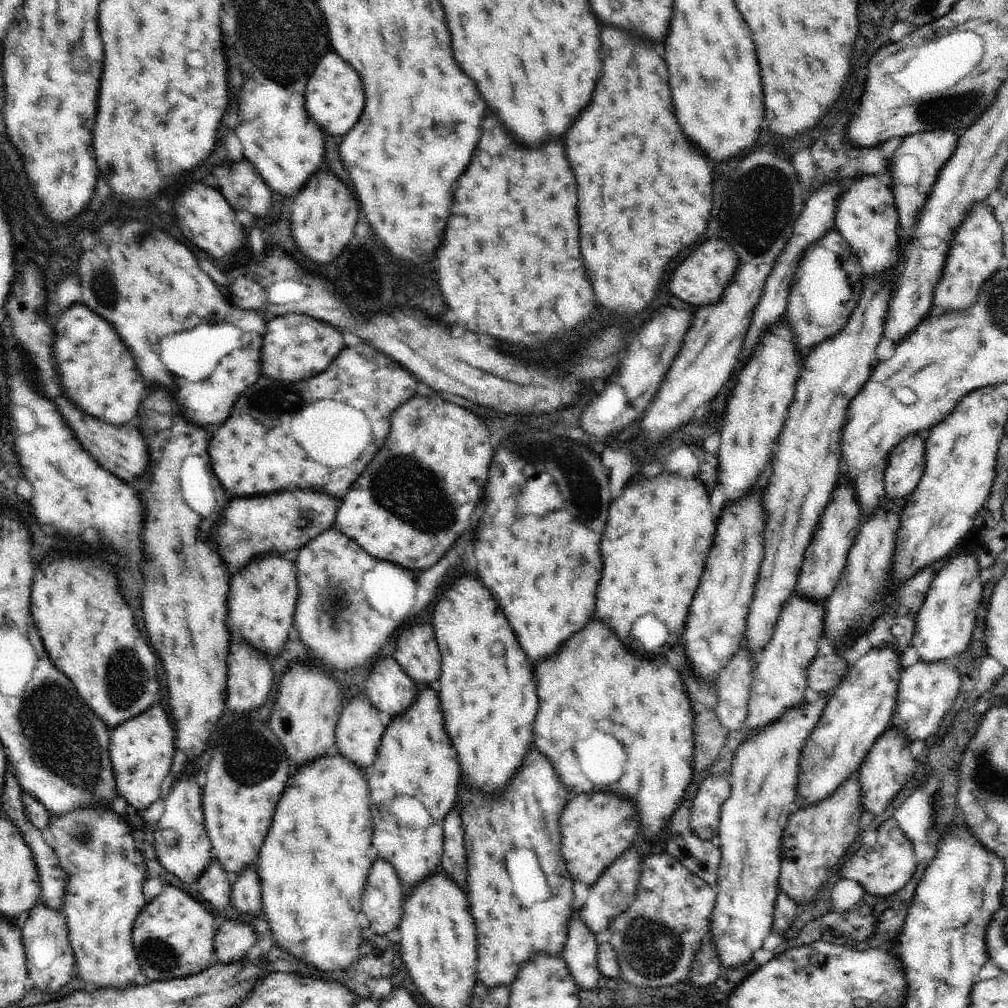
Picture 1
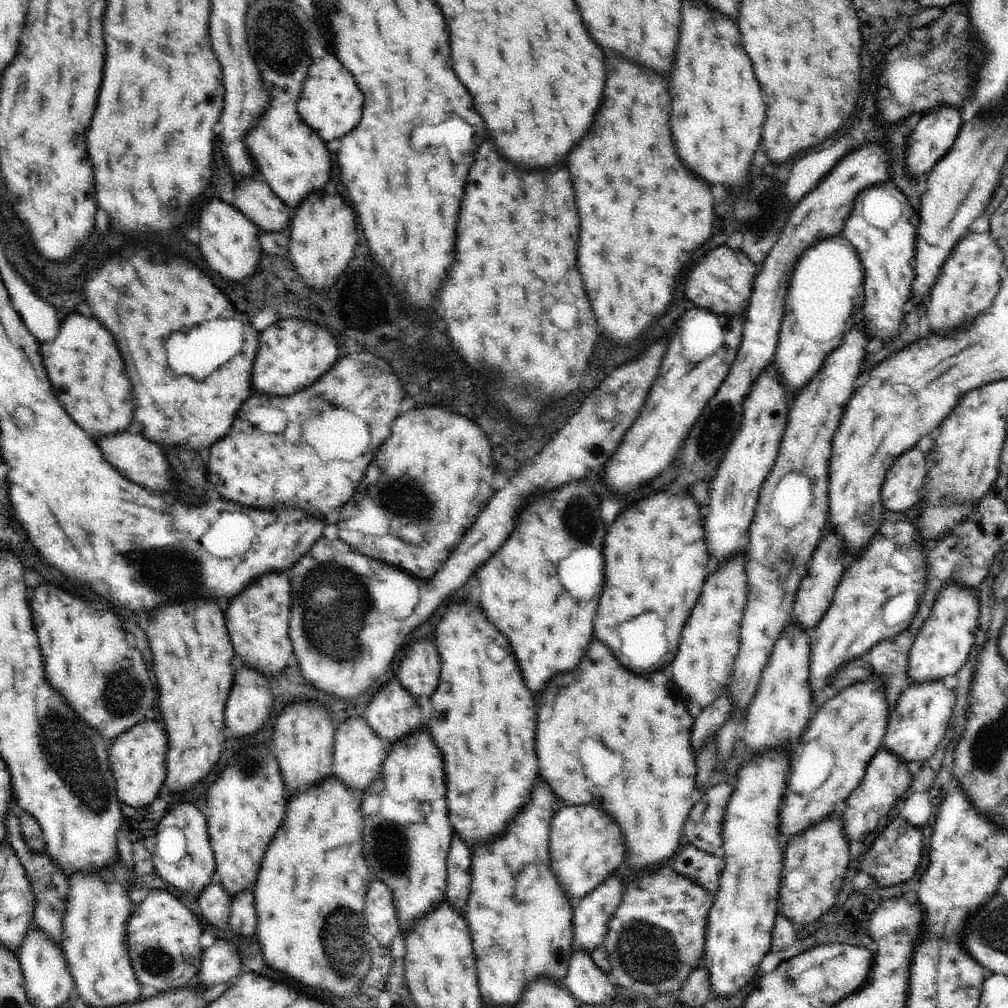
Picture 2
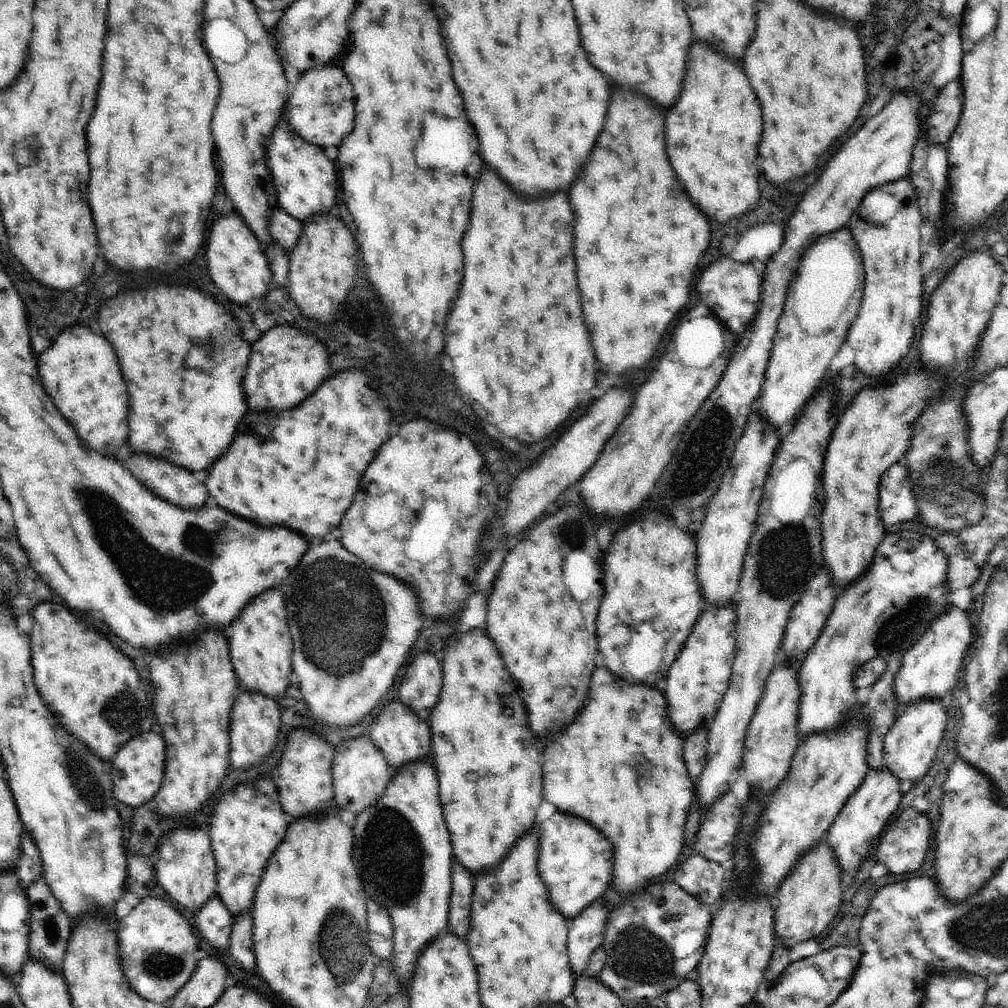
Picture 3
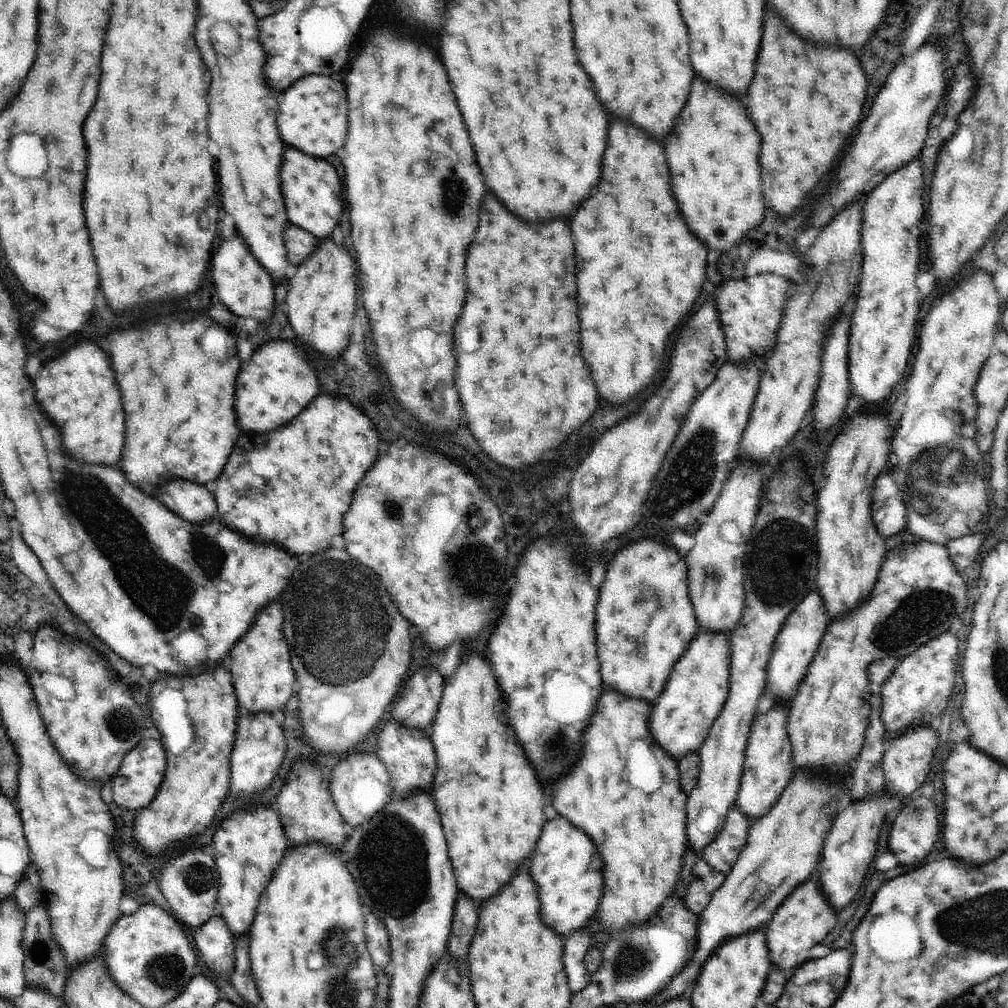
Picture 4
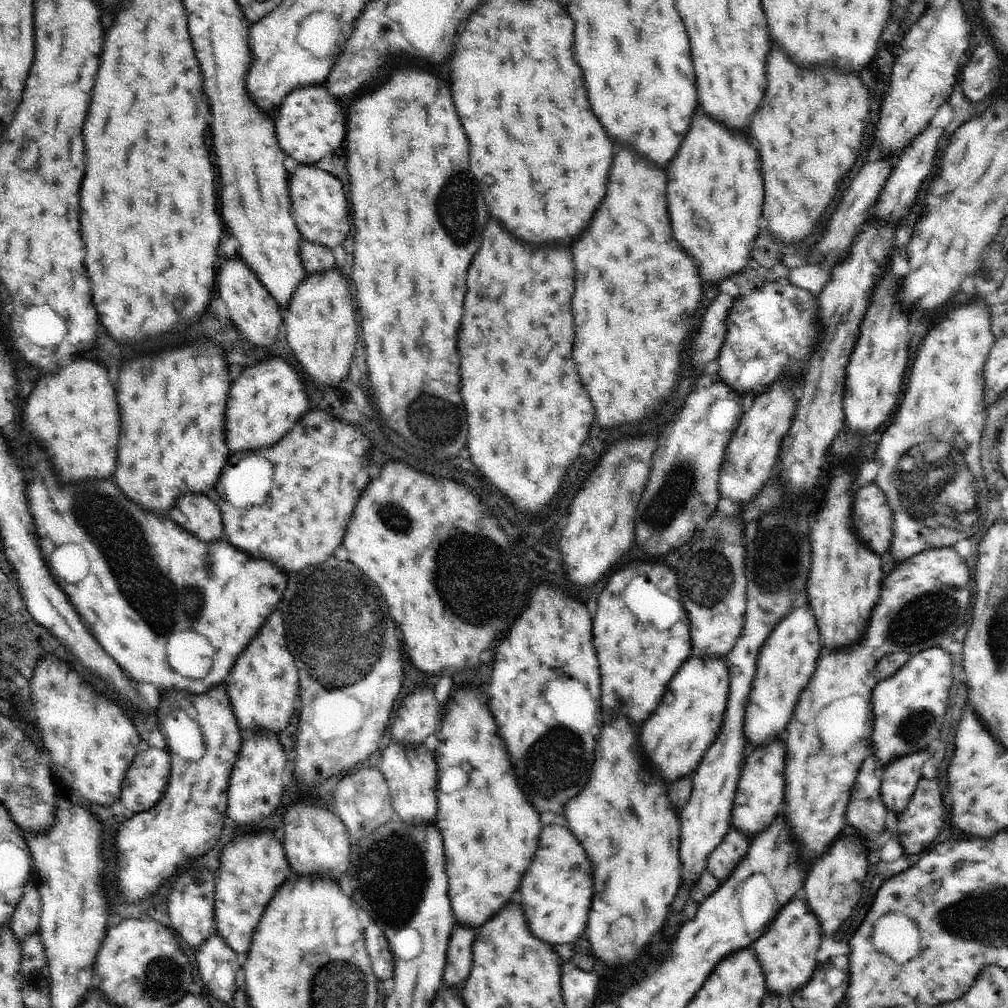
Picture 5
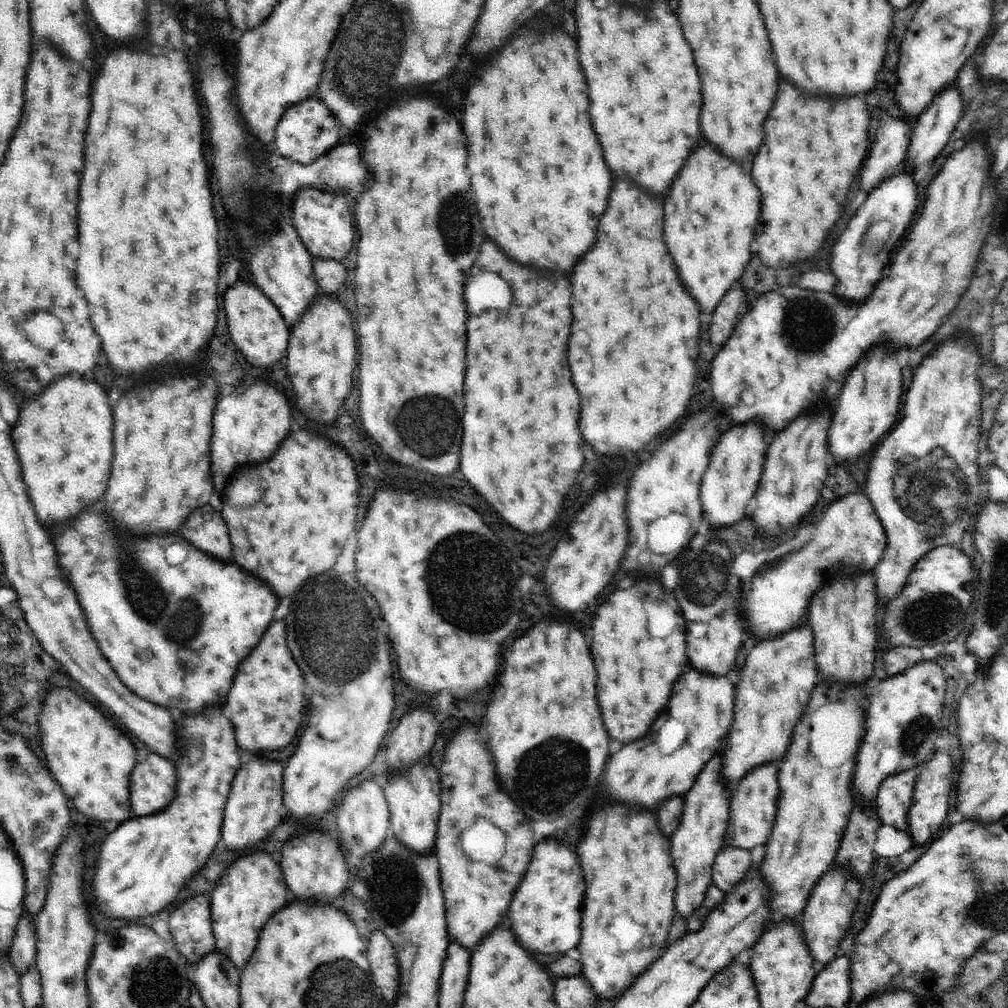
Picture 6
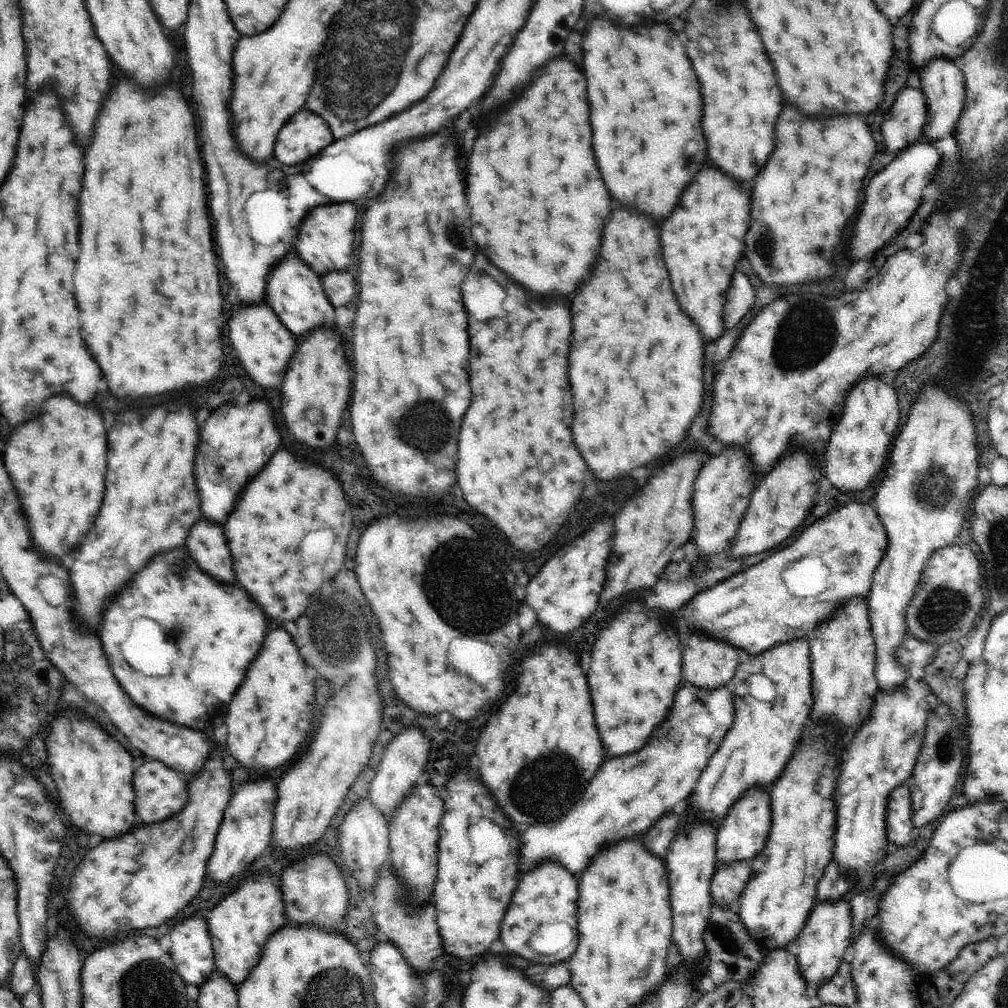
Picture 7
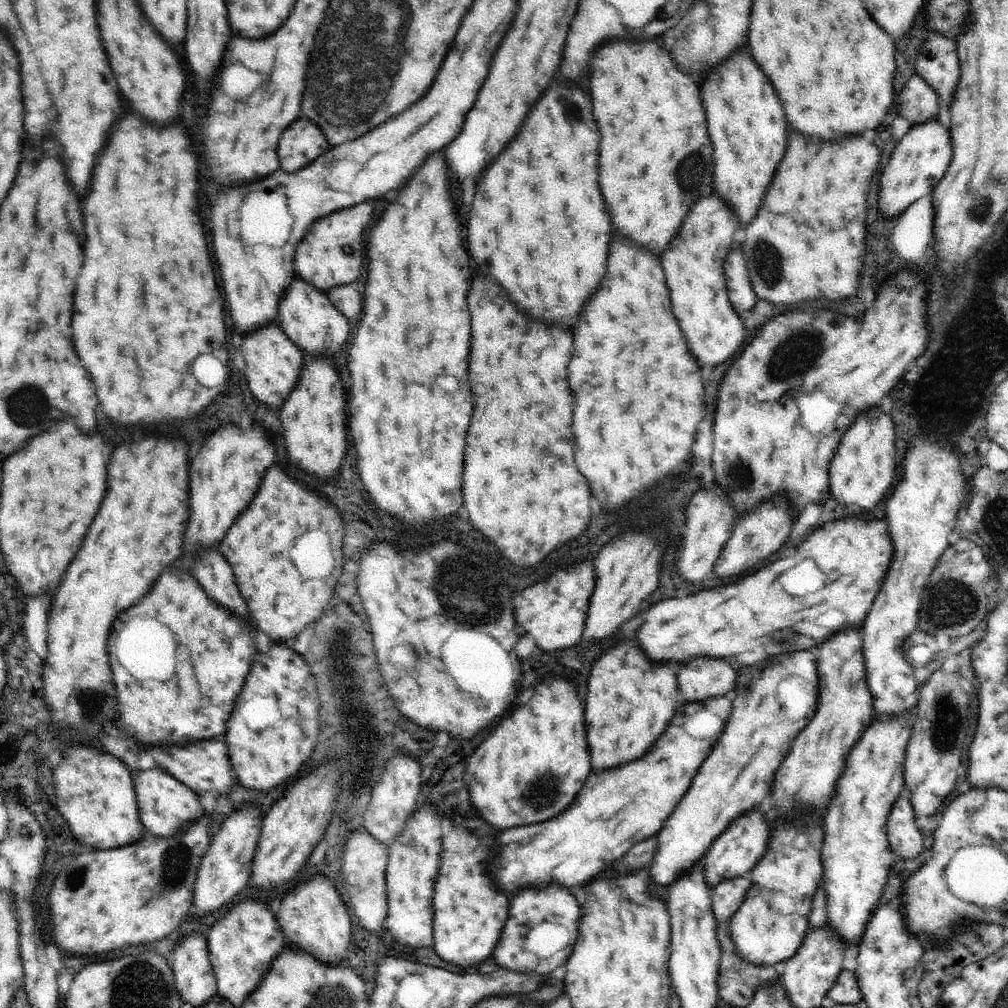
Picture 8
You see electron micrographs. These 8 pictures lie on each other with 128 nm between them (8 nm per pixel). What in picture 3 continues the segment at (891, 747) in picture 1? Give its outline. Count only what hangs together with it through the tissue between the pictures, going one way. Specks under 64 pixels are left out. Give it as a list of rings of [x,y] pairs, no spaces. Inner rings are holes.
[[[869,768],[866,782],[860,786],[860,790],[856,790],[856,794],[852,794],[852,798],[848,798],[848,802],[840,810],[836,822],[828,830],[828,844],[830,844],[838,864],[842,868],[842,880],[845,881],[844,888],[846,888],[846,883],[864,879],[859,872],[860,866],[868,857],[868,852],[874,844],[874,838],[880,836],[882,828],[886,826],[886,821],[900,806],[902,797],[900,780],[888,768],[882,768],[882,770]]]

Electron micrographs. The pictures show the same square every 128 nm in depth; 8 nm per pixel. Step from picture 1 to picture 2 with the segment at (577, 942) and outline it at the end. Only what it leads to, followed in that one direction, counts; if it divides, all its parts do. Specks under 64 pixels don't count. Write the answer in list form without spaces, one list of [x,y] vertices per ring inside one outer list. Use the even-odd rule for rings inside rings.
[[[576,948],[562,984],[578,1004],[582,1005],[604,1006],[617,994],[614,983],[593,964],[590,954]]]

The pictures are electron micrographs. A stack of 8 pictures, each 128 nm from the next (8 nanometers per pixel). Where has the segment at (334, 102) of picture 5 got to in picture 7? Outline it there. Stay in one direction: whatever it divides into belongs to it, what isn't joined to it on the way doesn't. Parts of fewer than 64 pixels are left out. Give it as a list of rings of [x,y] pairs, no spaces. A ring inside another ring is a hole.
[[[304,108],[280,130],[274,156],[288,166],[304,164],[333,142],[330,126],[320,116],[310,114]]]

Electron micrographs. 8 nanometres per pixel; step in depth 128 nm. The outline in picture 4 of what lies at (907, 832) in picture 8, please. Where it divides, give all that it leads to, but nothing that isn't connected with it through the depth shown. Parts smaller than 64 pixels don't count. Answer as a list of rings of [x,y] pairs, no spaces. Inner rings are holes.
[[[937,723],[906,730],[898,738],[890,739],[890,748],[884,752],[881,762],[884,770],[886,792],[890,796],[895,797],[900,794],[900,796],[906,798],[924,784],[932,766],[932,758],[934,758],[936,750],[940,746],[938,743]]]

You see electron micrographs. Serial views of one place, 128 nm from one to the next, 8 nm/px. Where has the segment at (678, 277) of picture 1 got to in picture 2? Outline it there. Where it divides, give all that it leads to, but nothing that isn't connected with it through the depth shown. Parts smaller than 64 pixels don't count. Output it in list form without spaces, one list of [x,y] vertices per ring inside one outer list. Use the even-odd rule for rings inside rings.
[[[727,244],[715,248],[700,258],[696,266],[686,276],[686,296],[696,307],[705,307],[714,314],[722,316],[738,316],[747,308],[748,300],[753,293],[754,281],[757,275],[754,262],[741,250],[732,250]]]

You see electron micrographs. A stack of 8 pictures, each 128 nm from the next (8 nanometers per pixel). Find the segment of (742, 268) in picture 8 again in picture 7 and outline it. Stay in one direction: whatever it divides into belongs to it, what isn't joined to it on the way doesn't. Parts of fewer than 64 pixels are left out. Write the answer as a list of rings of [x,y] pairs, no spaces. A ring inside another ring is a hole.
[[[741,270],[734,272],[732,282],[726,294],[726,304],[724,304],[724,328],[730,330],[744,318],[744,315],[752,308],[756,285],[749,281]]]

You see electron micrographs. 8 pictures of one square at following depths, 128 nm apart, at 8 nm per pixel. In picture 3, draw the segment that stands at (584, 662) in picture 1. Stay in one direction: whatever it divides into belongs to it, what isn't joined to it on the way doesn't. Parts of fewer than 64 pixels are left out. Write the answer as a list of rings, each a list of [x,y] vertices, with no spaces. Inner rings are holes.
[[[598,666],[590,682],[590,702],[580,712],[580,718],[564,734],[552,734],[552,748],[548,740],[544,750],[544,800],[556,804],[566,814],[584,818],[612,842],[614,886],[624,898],[644,892],[676,864],[684,846],[684,824],[694,800],[694,784],[682,756],[684,740],[668,726],[664,710],[666,702],[662,692],[620,682],[610,670]]]

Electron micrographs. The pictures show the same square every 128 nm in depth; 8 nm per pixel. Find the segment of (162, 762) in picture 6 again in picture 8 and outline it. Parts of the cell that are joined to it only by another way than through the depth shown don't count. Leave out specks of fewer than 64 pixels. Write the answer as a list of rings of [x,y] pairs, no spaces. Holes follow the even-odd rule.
[[[160,766],[141,772],[138,778],[134,779],[134,788],[136,788],[140,820],[144,825],[144,832],[148,832],[152,836],[168,838],[178,832],[184,832],[194,820],[198,820],[204,814],[198,794]]]

